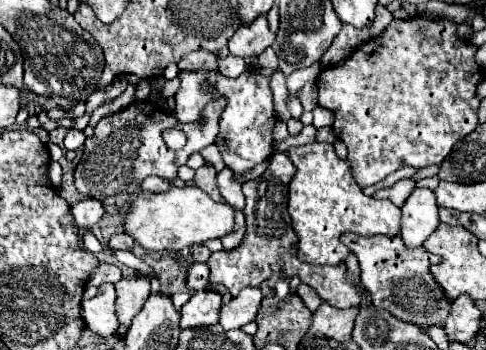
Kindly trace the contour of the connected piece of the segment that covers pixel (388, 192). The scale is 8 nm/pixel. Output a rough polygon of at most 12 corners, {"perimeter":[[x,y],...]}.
{"perimeter":[[401,180],[391,188],[375,192],[403,206],[417,186],[415,180]]}

